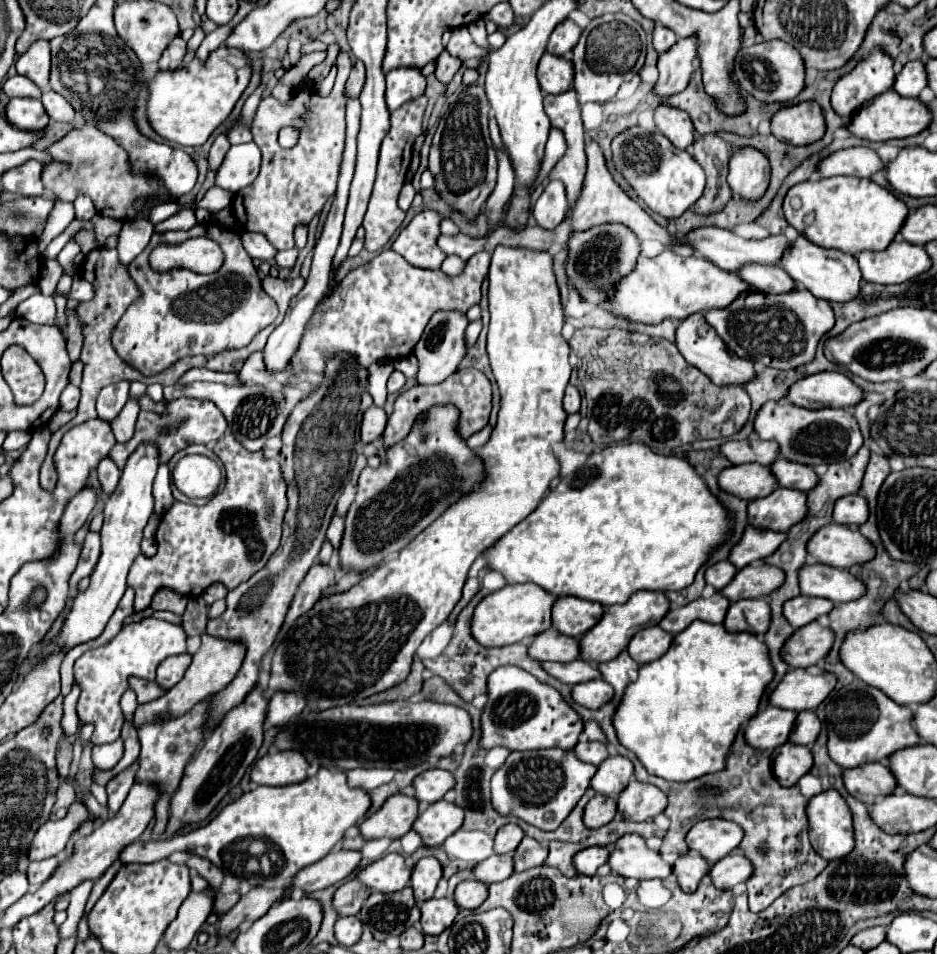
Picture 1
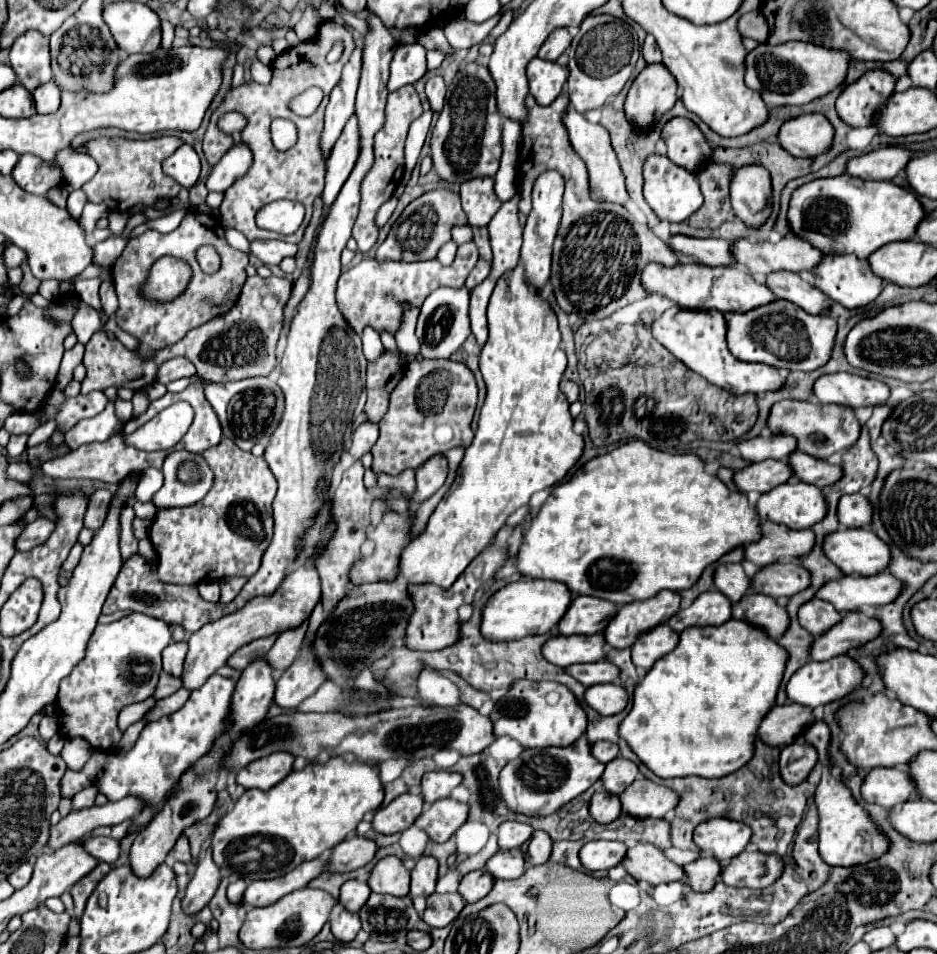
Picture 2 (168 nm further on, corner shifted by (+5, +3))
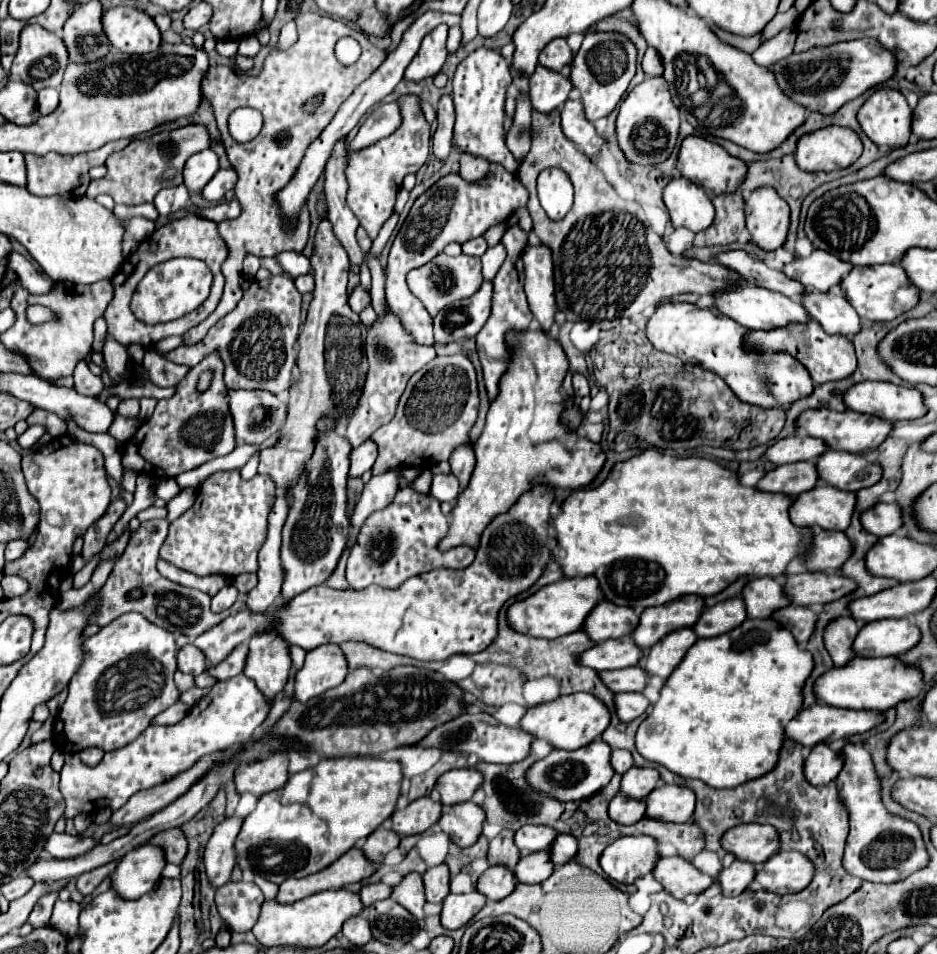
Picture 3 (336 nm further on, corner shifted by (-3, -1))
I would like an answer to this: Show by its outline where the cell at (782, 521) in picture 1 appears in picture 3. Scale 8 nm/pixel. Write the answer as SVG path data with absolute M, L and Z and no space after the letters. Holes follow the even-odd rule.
M817 485L801 493L791 507L791 521L801 527L821 527L845 531L851 525L857 495L833 485Z

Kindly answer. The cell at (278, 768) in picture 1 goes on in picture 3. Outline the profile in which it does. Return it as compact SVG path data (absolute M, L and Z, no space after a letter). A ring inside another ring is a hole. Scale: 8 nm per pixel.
M269 755L253 763L239 765L233 773L237 793L253 793L261 797L269 791L281 789L289 779L287 765L289 765L287 755Z

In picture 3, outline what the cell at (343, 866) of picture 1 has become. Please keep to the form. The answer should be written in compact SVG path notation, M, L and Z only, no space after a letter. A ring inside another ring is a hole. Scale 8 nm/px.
M377 829L375 833L371 833L367 837L367 841L363 845L363 851L369 857L369 861L373 861L373 865L381 865L385 855L391 849L399 847L399 841L401 841L401 837L395 831L391 831L391 829Z

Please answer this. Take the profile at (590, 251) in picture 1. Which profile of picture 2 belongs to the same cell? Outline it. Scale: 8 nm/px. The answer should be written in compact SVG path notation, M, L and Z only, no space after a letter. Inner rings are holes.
M561 93L551 105L543 107L533 95L527 95L529 121L523 127L521 147L521 201L519 211L531 211L531 189L535 179L545 171L559 171L565 179L563 195L563 219L553 247L553 269L551 285L557 305L583 319L605 319L613 311L647 297L639 285L641 269L649 263L675 265L677 257L661 241L647 223L639 223L625 207L613 203L597 203L589 197L589 179L585 163L571 149L571 141L563 123L565 111L569 109L569 97Z

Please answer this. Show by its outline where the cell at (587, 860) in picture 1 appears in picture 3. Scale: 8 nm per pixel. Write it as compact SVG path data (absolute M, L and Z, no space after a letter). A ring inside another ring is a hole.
M649 835L621 837L601 855L605 875L623 885L633 885L639 877L649 875L657 861L657 841Z

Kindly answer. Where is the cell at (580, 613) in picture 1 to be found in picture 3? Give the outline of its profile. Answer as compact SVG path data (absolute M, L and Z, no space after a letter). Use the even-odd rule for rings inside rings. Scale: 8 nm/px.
M601 601L589 613L583 629L595 643L603 643L607 639L619 639L623 635L631 635L637 625L639 625L639 615L635 613L635 609Z

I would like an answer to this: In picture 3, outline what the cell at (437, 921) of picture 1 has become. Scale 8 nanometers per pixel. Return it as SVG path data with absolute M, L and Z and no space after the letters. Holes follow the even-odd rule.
M479 891L465 895L447 895L443 901L441 923L445 929L459 929L469 923L469 919L481 911L485 905L485 897Z

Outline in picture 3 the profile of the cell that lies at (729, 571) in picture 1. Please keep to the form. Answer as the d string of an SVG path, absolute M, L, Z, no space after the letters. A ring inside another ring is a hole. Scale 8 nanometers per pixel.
M771 577L751 579L743 589L743 599L747 605L747 615L759 617L759 619L769 619L775 611L791 603L783 583Z

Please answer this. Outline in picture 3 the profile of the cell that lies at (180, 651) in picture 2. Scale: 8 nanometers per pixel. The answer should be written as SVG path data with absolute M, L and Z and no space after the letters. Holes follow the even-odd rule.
M185 645L183 649L179 649L177 667L189 675L201 675L207 669L205 653L201 649L197 649L195 645Z

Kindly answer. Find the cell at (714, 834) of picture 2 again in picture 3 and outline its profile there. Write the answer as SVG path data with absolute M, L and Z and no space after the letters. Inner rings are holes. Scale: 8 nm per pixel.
M745 823L729 829L721 839L721 845L725 845L729 853L737 855L737 859L761 867L779 851L779 833L773 825Z

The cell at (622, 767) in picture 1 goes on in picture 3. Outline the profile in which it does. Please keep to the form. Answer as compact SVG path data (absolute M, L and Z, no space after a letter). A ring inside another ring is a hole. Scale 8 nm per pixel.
M631 767L621 781L621 791L633 799L645 799L659 785L657 769L641 769Z

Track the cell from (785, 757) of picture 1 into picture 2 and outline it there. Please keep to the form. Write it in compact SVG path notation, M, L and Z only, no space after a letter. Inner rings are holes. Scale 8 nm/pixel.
M803 741L785 745L779 755L781 777L789 785L797 785L797 783L805 781L805 777L809 775L809 771L813 769L815 763L817 763L815 747L809 743L803 743Z

